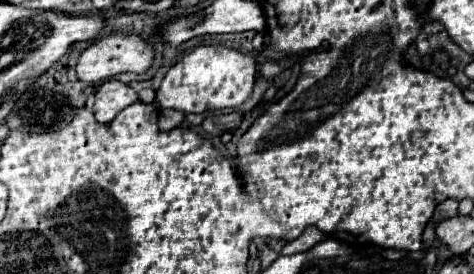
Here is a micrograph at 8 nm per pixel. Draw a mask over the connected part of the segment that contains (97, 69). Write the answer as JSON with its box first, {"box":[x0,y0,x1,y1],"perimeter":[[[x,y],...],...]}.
{"box":[77,33,153,85],"perimeter":[[[127,33],[109,35],[105,39],[99,39],[97,43],[89,45],[79,55],[79,61],[77,61],[77,77],[83,83],[95,85],[95,83],[101,83],[101,81],[117,75],[117,73],[125,73],[125,71],[143,73],[143,71],[149,69],[151,61],[153,61],[153,51],[151,51],[151,47],[145,41],[141,41],[141,37],[127,35]]]}

